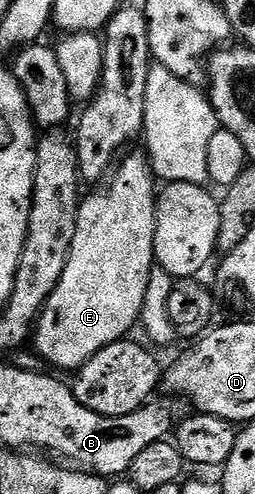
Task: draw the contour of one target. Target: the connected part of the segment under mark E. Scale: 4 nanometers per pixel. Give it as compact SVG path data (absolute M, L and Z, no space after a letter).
M146 152L130 153L112 168L103 183L107 185L100 184L96 193L88 197L86 194L80 200L77 227L73 231L73 243L69 247L65 271L61 271L57 287L53 287L53 293L39 311L39 319L33 330L33 345L35 341L36 351L52 365L52 370L78 371L86 361L93 359L93 355L97 355L97 351L101 351L101 347L124 340L130 334L127 332L139 325L145 290L149 288L149 275L157 267L157 178L152 173Z

